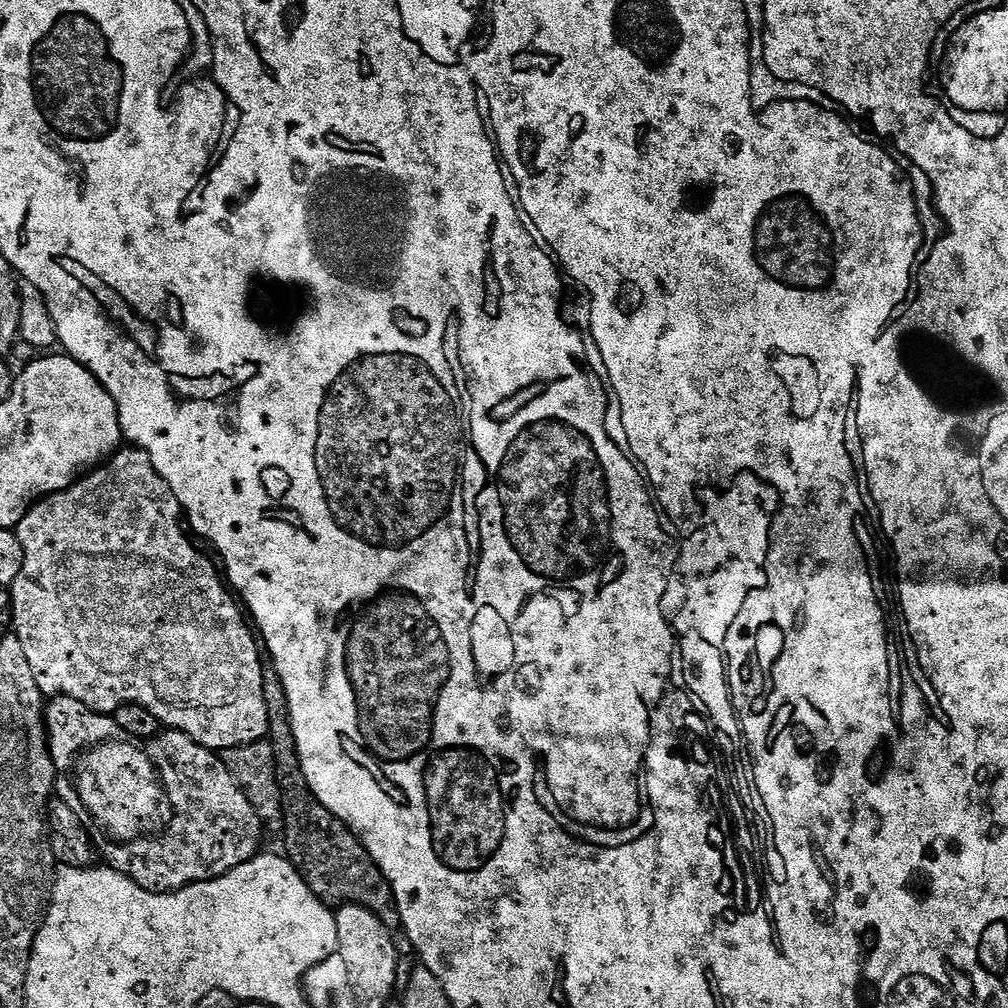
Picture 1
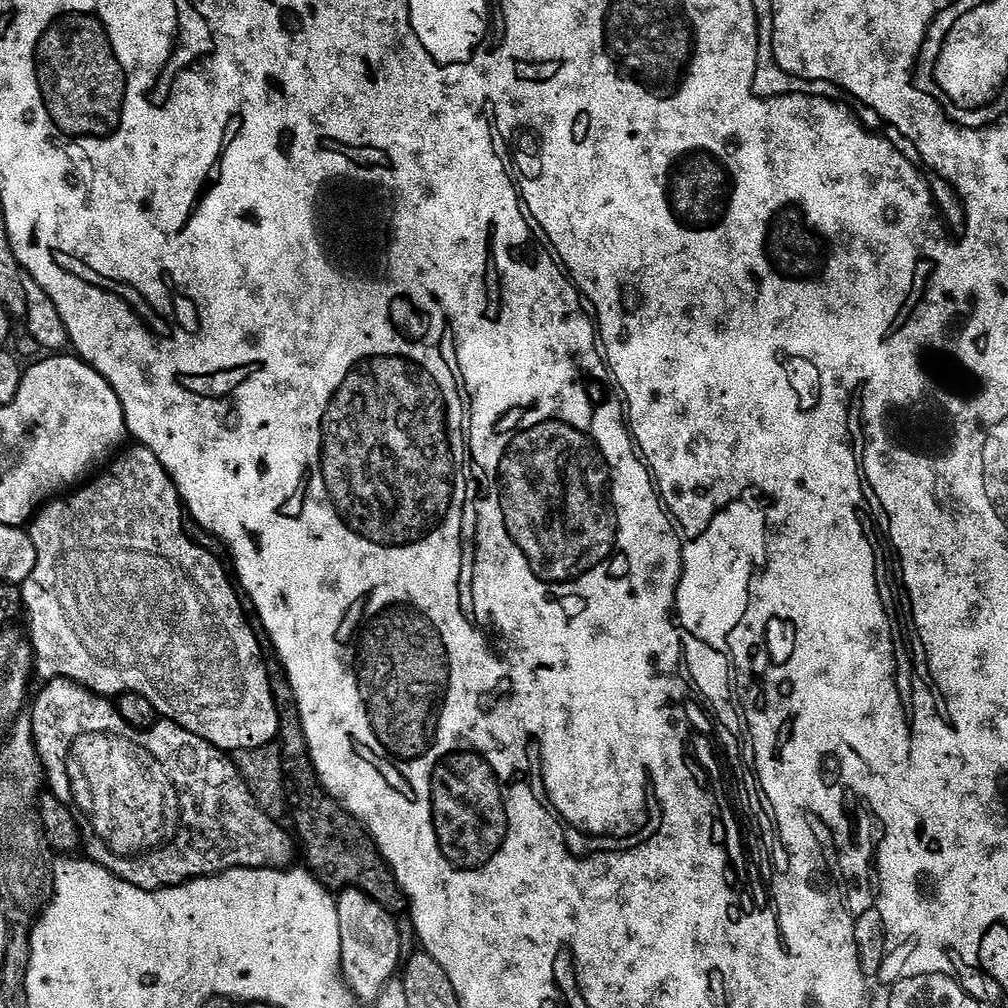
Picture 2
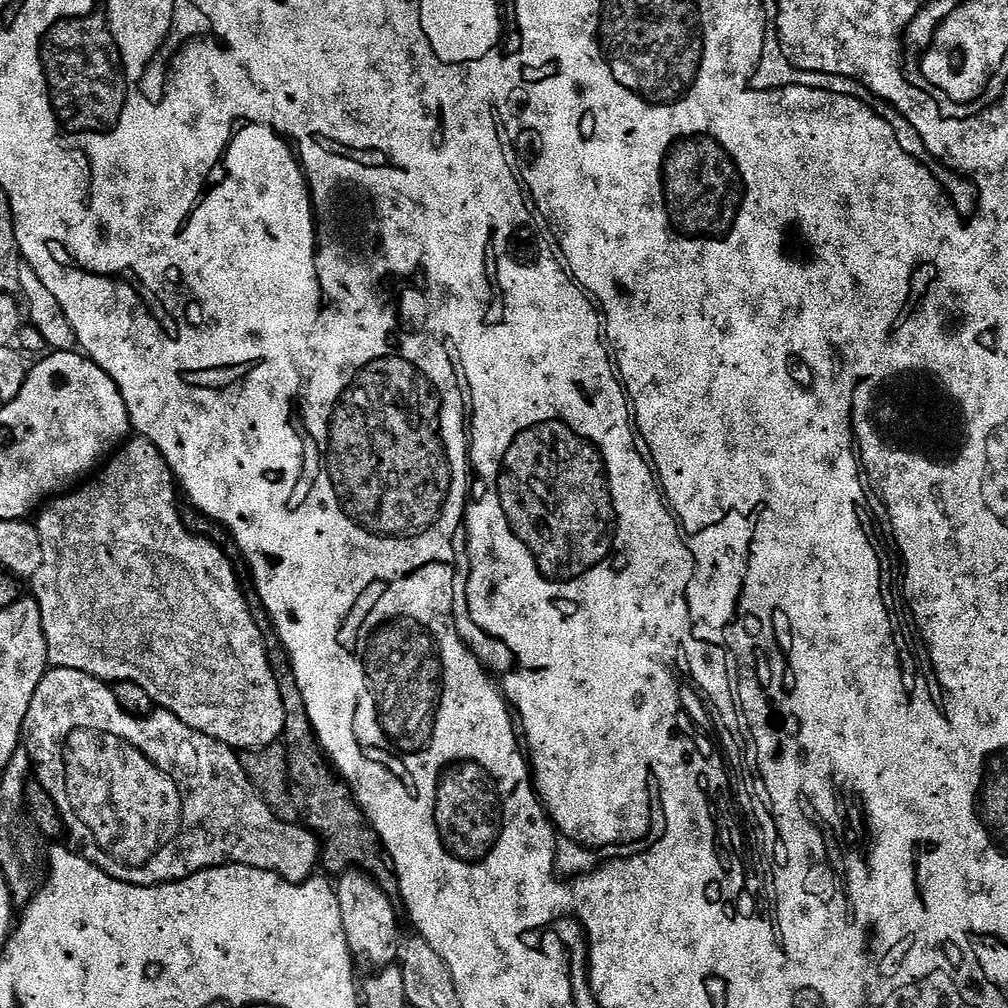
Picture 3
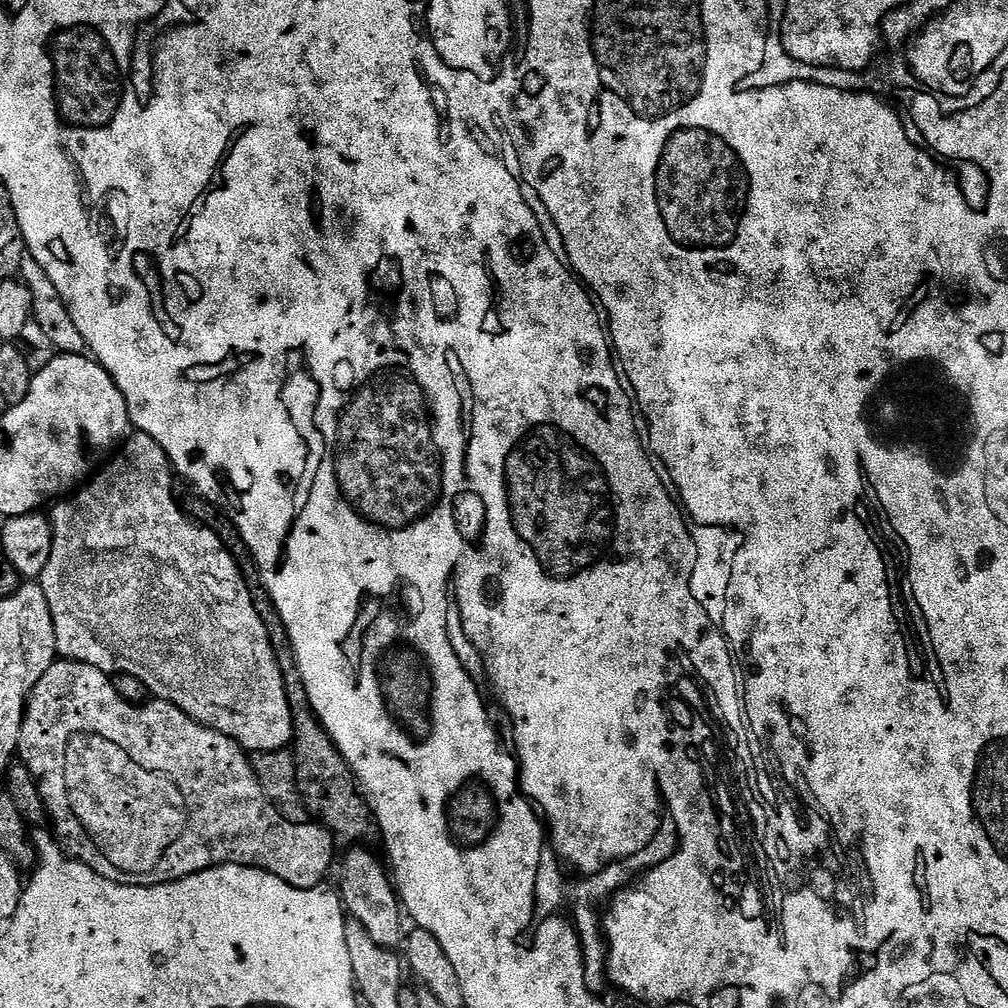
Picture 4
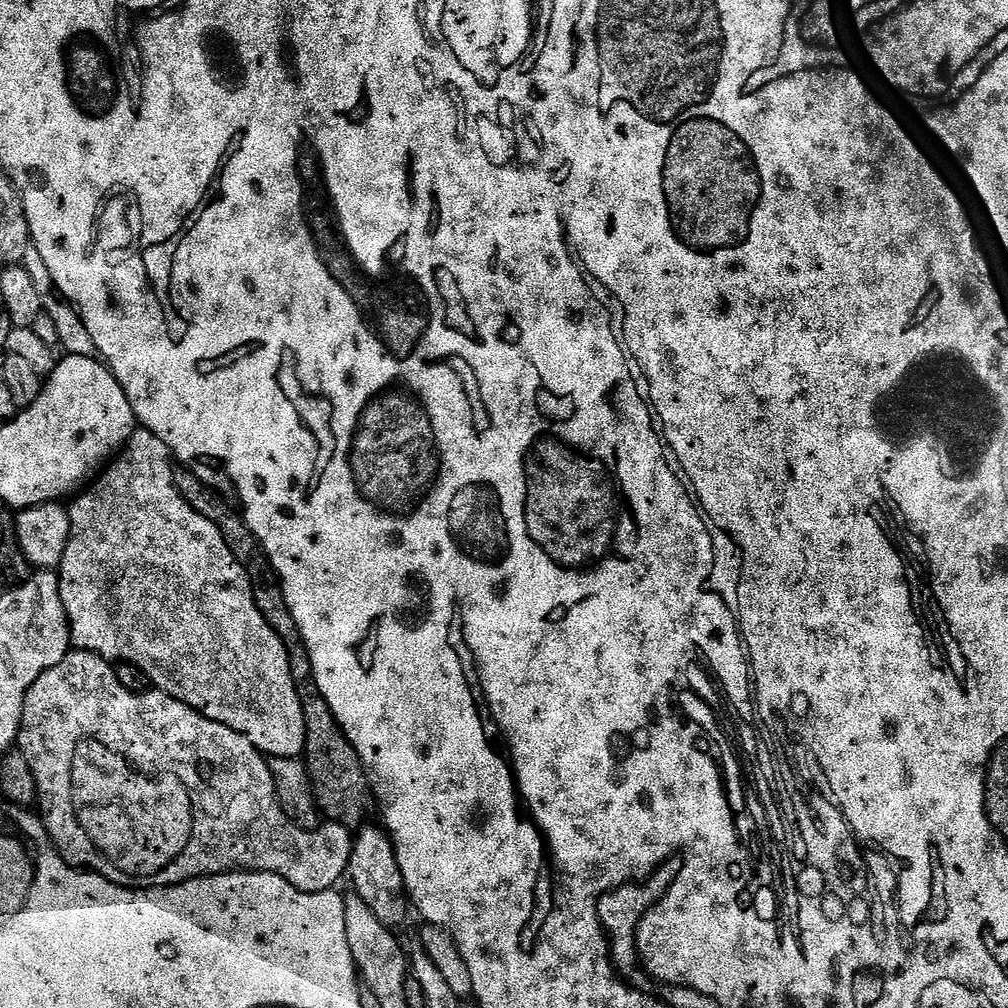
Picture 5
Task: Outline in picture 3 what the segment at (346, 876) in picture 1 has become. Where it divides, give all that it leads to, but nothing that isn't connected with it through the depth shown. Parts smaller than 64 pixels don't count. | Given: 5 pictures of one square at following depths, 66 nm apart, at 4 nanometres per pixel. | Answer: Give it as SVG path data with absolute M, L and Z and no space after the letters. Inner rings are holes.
M269 651L268 661L274 670L274 678L278 682L282 706L286 713L282 743L288 750L288 789L303 827L314 832L320 839L320 864L325 868L323 871L336 872L335 874L353 870L367 872L386 895L395 897L400 891L400 884L391 863L382 851L379 836L365 820L364 812L356 804L352 789L330 767L329 761L316 743L315 736L312 735L312 724L304 713L302 694L298 690L298 682L294 678L287 652Z

